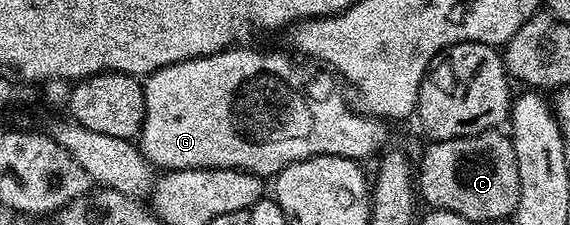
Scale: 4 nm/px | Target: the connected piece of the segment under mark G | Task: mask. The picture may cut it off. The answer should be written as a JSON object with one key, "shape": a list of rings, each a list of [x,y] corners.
{"shape":[[[229,47],[223,53],[206,55],[205,57],[191,57],[147,74],[146,80],[143,82],[144,94],[146,95],[146,115],[144,116],[144,125],[140,128],[138,148],[143,153],[144,158],[157,170],[244,169],[247,173],[257,173],[259,177],[268,179],[282,172],[286,167],[290,167],[290,163],[301,161],[307,157],[334,155],[335,157],[361,159],[360,157],[370,156],[375,149],[381,148],[380,150],[383,150],[385,148],[384,140],[388,137],[389,126],[383,120],[367,116],[355,108],[352,110],[348,106],[347,99],[344,98],[345,86],[331,72],[320,71],[324,73],[316,74],[314,70],[299,65],[299,63],[304,64],[299,60],[296,60],[297,62],[291,61],[284,53],[263,53],[260,49],[240,48],[244,47]]]}

